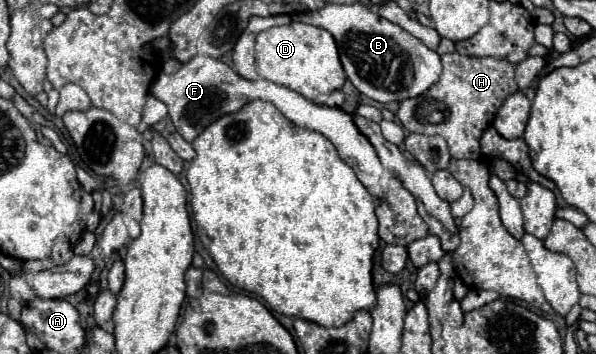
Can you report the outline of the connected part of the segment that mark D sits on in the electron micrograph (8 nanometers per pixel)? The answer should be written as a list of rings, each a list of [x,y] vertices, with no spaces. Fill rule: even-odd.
[[[304,22],[272,26],[256,36],[256,72],[264,80],[290,86],[290,90],[298,90],[298,94],[306,94],[310,100],[342,88],[346,80],[332,34]]]

